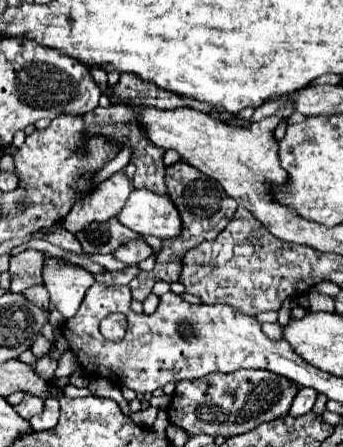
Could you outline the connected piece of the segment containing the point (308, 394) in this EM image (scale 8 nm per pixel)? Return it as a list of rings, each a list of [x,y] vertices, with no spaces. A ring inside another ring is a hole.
[[[299,388],[297,396],[293,398],[293,404],[291,404],[289,414],[293,418],[297,418],[301,414],[307,414],[313,408],[315,400],[317,400],[317,390],[313,390],[313,388]]]

